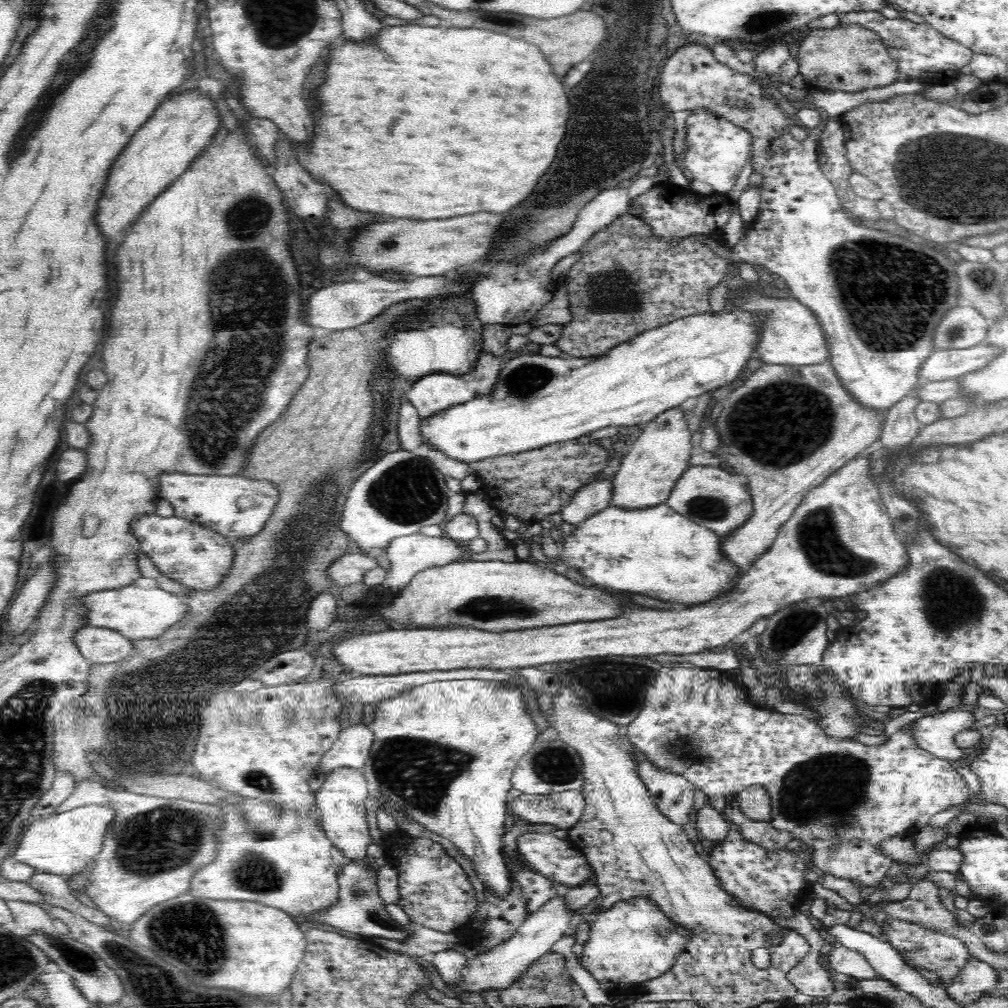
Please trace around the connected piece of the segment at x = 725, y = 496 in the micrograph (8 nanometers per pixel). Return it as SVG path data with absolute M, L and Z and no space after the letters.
M691 466L684 471L674 485L666 503L692 522L714 531L722 538L740 528L752 516L752 497L740 476L730 474L720 467Z

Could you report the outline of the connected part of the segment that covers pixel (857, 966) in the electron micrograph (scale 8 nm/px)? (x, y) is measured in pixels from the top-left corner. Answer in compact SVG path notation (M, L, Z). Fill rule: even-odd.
M842 945L839 948L831 947L828 953L828 962L830 968L836 970L836 972L842 972L842 974L849 975L854 979L876 979L878 973L872 965L868 962L866 957L855 950L850 950Z

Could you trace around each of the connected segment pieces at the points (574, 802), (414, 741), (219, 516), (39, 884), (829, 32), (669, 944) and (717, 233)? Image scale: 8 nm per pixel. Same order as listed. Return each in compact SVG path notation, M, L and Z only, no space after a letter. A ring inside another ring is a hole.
M581 789L548 794L522 793L510 803L513 816L532 825L549 824L558 829L572 829L580 822L585 807Z
M440 680L406 690L396 696L396 698L384 700L376 706L374 719L369 724L374 733L374 742L371 746L368 760L361 768L365 779L382 796L384 795L394 801L395 810L398 811L400 808L404 808L410 818L418 822L418 824L422 824L430 832L448 838L454 846L457 846L460 852L471 860L473 869L483 882L483 886L489 888L501 898L508 896L510 884L512 884L512 877L508 873L508 865L506 865L504 855L502 855L504 849L502 841L507 833L504 828L504 820L506 820L506 814L508 814L506 802L508 800L508 792L513 788L511 778L518 761L534 746L538 736L536 724L526 712L522 697L520 690L514 689L514 684L494 682L493 680Z
M166 472L158 476L159 498L170 502L175 515L186 520L207 525L227 538L250 538L258 534L274 512L280 491L266 479L250 479L242 475L208 476Z
M36 871L32 878L24 881L42 893L42 902L69 910L96 926L110 927L110 917L106 916L100 909L90 908L78 900L68 887L65 876Z
M860 24L836 25L829 29L810 29L797 53L800 74L810 89L856 93L870 88L890 86L900 78L899 67L888 54L886 45L872 29Z
M636 896L632 900L620 900L612 908L597 913L596 921L591 925L589 937L583 946L579 961L584 970L588 970L600 983L600 988L611 999L614 998L614 988L626 992L624 984L640 984L654 979L672 968L679 952L684 948L691 932L679 924L674 924L654 903L646 896Z
M669 181L661 182L655 184L646 193L632 198L630 206L632 204L642 206L644 212L642 212L642 215L637 216L638 219L648 223L648 225L650 225L650 229L652 229L652 233L654 233L654 237L656 237L656 239L666 241L668 245L677 245L682 242L682 240L695 237L696 234L713 238L713 240L718 242L720 245L723 241L723 230L729 224L727 220L732 216L732 206L730 206L729 200L724 197L724 194L720 195L720 193L715 192L709 195L702 195L698 193L694 194L694 191L691 190L690 193L693 194L693 197L686 196L687 193L688 188L683 189L679 186L674 186L672 183L669 183Z

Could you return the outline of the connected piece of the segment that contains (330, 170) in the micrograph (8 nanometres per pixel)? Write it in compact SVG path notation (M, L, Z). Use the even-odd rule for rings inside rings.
M416 24L390 25L390 28L384 28L380 32L380 36L376 36L374 42L368 42L366 46L346 42L340 50L330 50L326 84L318 90L318 98L322 102L322 112L314 116L314 120L318 122L318 128L314 130L316 132L314 142L308 144L306 148L294 144L294 150L300 156L300 164L304 164L304 168L312 176L320 176L324 182L328 182L328 186L332 186L340 194L344 204L356 210L386 214L394 218L416 218L416 220L462 216L482 210L508 212L510 208L520 204L524 198L532 194L540 176L546 174L546 170L552 166L558 154L558 144L566 136L566 124L570 112L562 80L552 72L552 66L536 46L478 28L432 28ZM408 176L422 176L422 178L418 178L416 184L410 184Z

